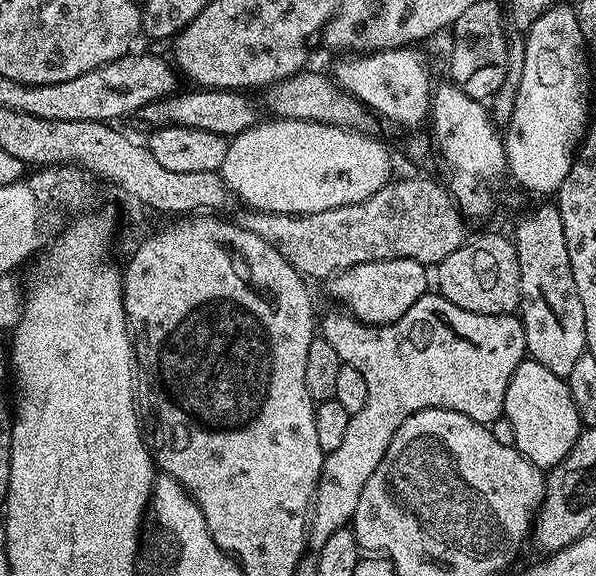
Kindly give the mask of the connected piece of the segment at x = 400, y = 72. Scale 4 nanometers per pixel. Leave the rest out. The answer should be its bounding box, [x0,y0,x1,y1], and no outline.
[331,47,431,129]

